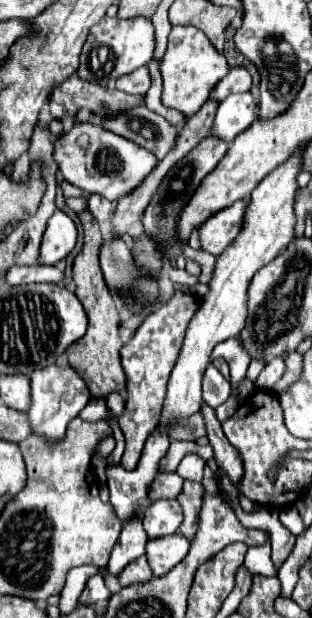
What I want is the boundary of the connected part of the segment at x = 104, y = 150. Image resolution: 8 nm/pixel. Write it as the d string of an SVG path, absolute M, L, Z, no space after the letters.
M76 121L68 133L56 139L54 147L54 157L64 179L82 191L90 195L98 193L108 201L116 201L132 193L158 165L158 159L138 143L130 143L128 139L94 123Z

